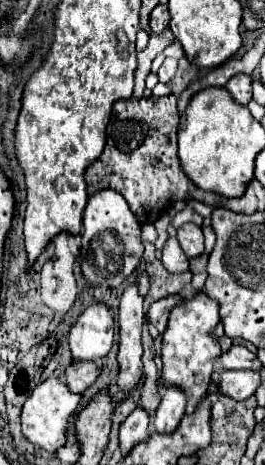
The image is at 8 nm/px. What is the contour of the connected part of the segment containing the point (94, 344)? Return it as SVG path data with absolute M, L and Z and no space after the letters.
M104 303L90 305L70 327L68 343L76 361L100 361L114 341L114 317Z

